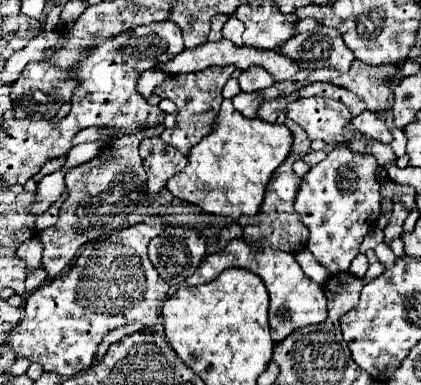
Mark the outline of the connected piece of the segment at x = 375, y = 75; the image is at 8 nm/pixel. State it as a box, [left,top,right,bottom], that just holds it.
[289,60,399,112]

